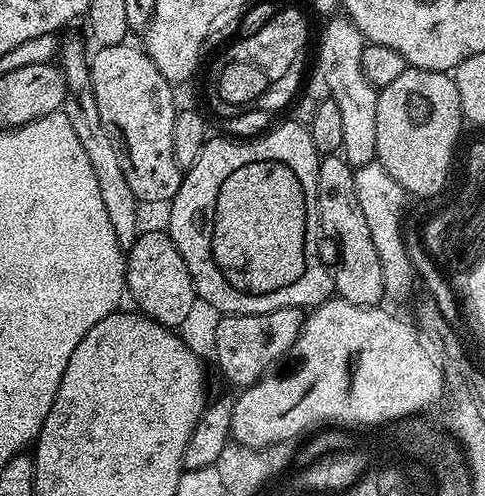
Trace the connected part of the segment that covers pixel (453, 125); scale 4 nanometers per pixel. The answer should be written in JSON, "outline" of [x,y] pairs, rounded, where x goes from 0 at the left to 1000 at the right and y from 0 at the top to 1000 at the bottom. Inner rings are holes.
{"outline":[[[839,135],[833,151],[808,159],[808,167],[779,179],[775,208],[775,323],[788,331],[792,345],[825,369],[839,391],[874,401],[889,401],[911,369],[926,325],[928,294],[938,272],[953,258],[955,232],[948,224],[948,192],[940,192],[940,167],[926,145],[901,147],[880,139]]]}

